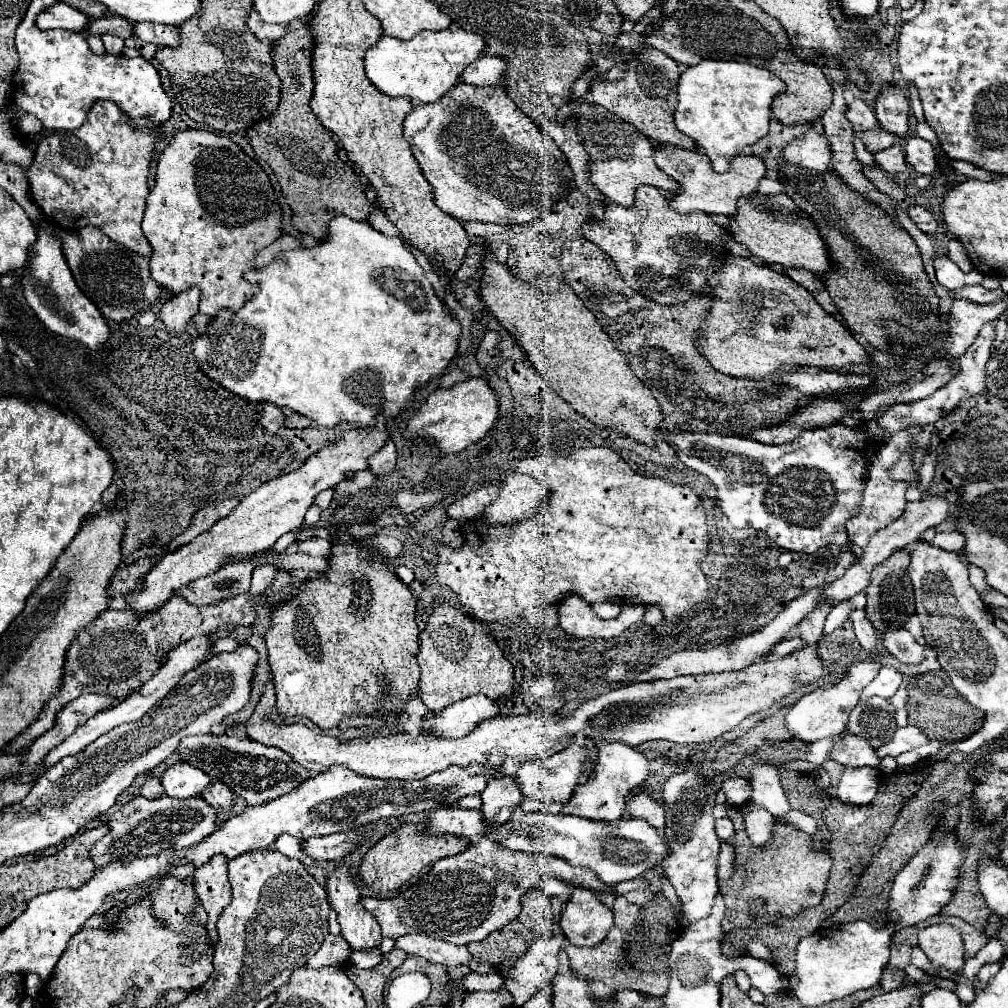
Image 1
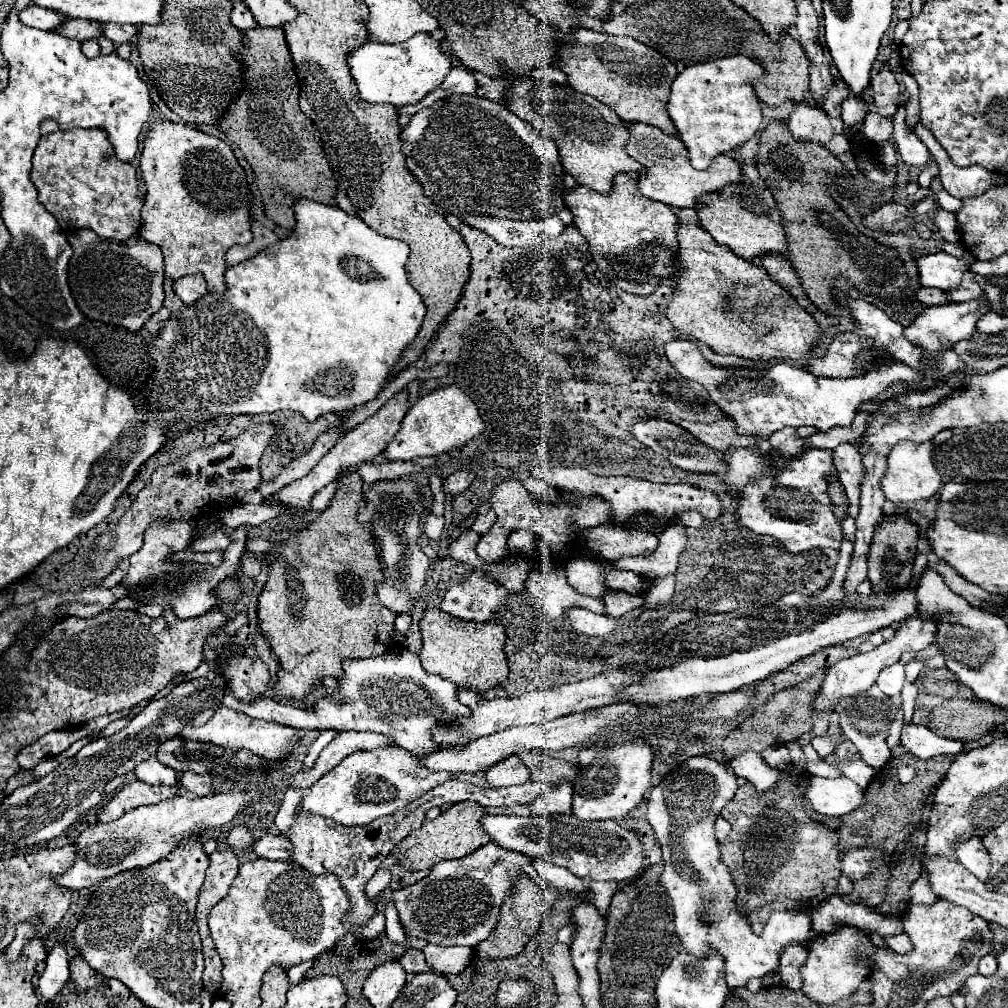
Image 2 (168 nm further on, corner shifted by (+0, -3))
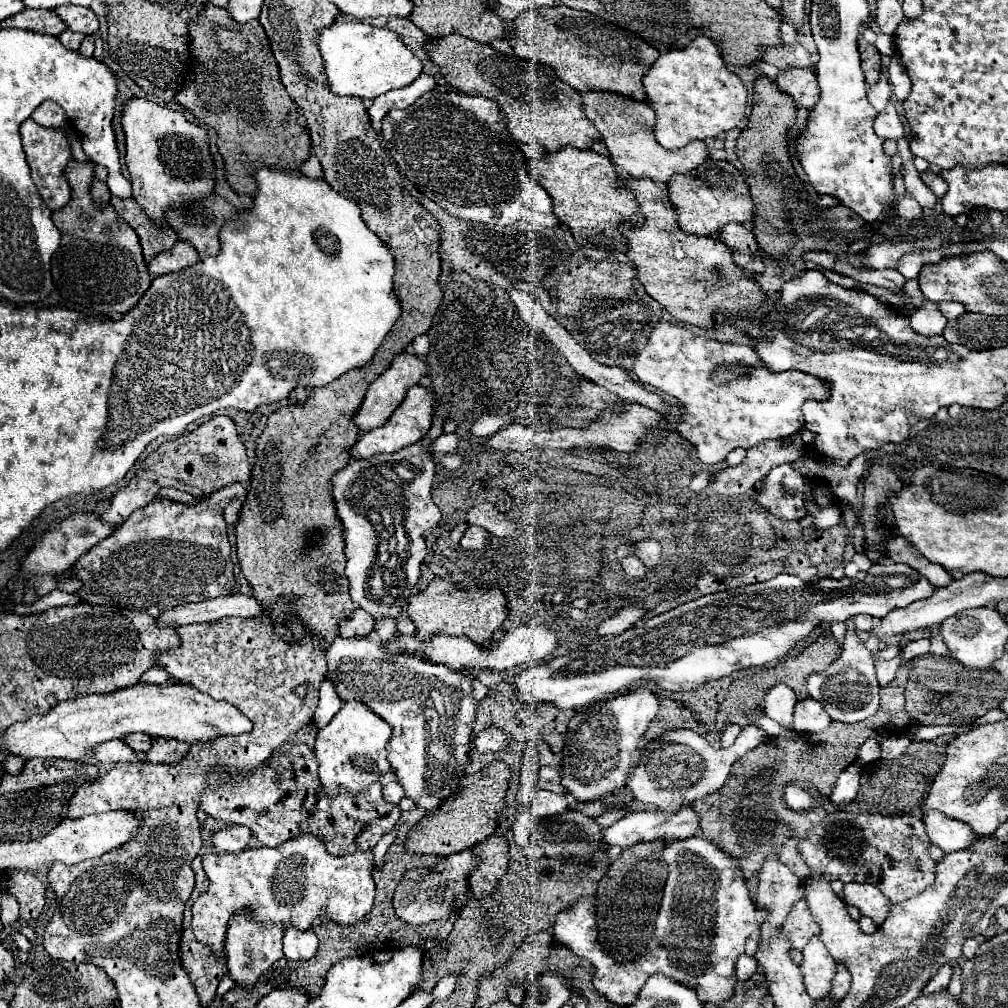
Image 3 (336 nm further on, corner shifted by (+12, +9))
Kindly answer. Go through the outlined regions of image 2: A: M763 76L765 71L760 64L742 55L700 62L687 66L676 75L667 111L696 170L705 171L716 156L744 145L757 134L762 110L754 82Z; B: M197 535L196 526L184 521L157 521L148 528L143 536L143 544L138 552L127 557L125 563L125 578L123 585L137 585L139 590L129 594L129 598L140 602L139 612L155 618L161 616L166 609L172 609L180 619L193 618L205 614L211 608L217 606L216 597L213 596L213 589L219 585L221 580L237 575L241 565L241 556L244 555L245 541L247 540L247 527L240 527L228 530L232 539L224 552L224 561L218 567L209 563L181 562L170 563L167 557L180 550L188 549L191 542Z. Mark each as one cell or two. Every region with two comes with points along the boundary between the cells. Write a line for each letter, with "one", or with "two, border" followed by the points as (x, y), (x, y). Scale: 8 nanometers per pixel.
A: one
B: one

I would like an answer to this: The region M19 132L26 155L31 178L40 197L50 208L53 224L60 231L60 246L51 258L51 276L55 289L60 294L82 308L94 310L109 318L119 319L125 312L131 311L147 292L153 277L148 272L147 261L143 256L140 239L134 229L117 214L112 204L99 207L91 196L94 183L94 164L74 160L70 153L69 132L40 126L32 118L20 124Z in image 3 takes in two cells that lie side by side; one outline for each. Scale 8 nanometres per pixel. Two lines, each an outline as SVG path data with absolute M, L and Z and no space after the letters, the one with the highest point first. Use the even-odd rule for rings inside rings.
M27 118L20 124L19 132L26 155L28 167L30 167L31 178L34 181L40 197L50 208L50 211L63 208L70 201L71 188L65 177L65 168L73 156L70 153L68 140L69 132L60 129L50 129L40 126L32 118Z
M70 160L65 168L65 177L71 188L70 201L63 208L51 211L53 224L60 231L60 246L51 258L51 276L55 289L60 294L82 308L94 310L109 318L119 319L125 312L131 311L147 292L153 277L148 272L147 261L143 256L140 239L134 229L117 214L112 204L99 207L91 196L94 183L94 164Z

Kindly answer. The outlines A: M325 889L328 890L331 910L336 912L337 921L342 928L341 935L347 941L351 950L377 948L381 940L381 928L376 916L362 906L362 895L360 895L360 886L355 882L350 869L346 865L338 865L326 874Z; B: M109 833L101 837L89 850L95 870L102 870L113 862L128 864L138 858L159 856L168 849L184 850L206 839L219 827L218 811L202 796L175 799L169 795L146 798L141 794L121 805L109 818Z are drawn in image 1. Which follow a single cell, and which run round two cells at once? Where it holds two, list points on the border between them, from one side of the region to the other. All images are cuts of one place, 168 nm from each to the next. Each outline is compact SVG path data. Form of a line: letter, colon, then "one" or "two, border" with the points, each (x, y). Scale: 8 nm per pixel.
A: one
B: one

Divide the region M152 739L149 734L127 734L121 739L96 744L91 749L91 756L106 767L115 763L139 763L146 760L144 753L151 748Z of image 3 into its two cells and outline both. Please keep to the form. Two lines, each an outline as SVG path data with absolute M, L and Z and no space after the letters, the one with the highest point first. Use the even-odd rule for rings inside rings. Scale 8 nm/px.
M143 733L127 734L127 736L121 737L121 740L139 755L148 752L151 748L152 739L154 739L152 736Z
M121 739L96 744L91 749L91 756L106 767L113 766L115 763L139 763L146 760L144 754L136 754Z

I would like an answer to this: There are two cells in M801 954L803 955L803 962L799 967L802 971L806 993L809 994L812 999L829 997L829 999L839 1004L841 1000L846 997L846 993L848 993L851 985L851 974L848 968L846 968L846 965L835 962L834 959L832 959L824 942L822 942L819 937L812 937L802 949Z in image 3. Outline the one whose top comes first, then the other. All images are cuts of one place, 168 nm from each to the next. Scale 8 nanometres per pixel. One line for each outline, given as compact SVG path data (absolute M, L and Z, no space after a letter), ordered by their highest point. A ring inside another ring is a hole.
M812 937L802 949L802 965L799 965L806 993L812 999L827 997L831 992L832 981L836 974L836 962L819 937Z
M836 962L836 974L832 981L831 992L827 994L827 997L839 1004L841 1000L846 997L846 993L848 993L848 989L850 989L850 985L851 974L848 968L846 968L844 963Z

